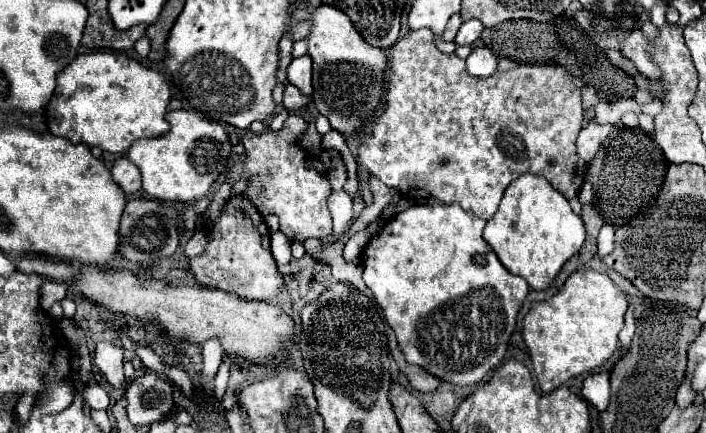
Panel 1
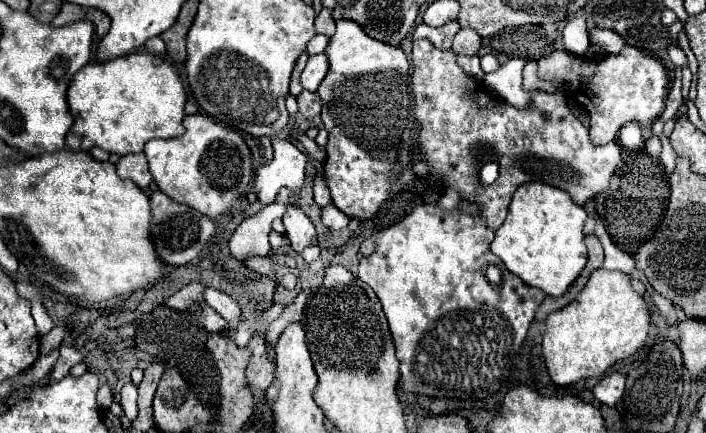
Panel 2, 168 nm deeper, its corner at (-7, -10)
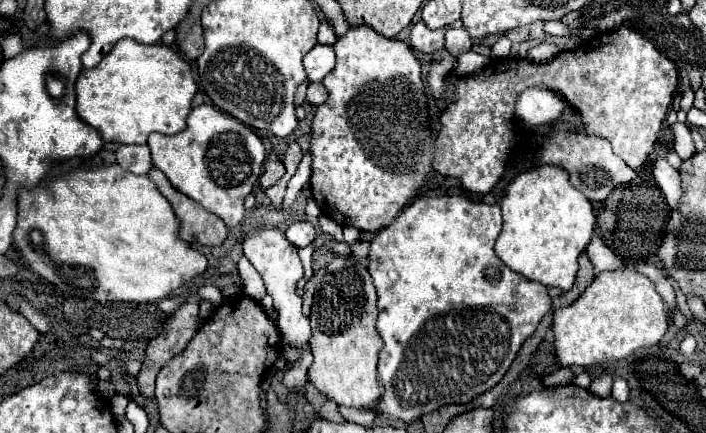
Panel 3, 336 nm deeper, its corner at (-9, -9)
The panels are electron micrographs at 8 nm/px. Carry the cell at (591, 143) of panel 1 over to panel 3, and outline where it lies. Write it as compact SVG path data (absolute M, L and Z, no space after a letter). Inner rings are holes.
M621 27L613 33L599 33L585 41L579 49L561 51L549 63L529 63L527 59L491 59L489 65L471 77L461 77L455 87L453 101L441 115L441 129L435 143L433 171L441 175L453 175L461 179L463 187L477 195L487 195L505 171L511 141L513 141L513 107L517 95L527 87L543 87L563 95L583 117L585 131L595 137L603 137L613 145L615 155L623 157L633 169L641 167L653 153L657 133L667 117L667 111L677 89L677 69L661 55L655 45L643 39L637 31Z

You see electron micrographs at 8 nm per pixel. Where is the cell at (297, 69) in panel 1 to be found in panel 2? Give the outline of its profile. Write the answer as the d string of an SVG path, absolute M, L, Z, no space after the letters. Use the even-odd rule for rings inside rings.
M325 54L309 56L307 66L305 66L303 74L301 74L301 84L303 84L303 88L315 92L315 90L319 88L321 80L323 80L325 74L327 74L327 68L329 68L329 62L327 62L327 56L325 56Z

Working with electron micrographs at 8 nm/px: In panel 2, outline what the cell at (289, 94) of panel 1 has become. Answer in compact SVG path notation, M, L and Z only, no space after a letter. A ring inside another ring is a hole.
M303 90L299 96L297 96L297 102L299 102L299 112L305 116L305 118L313 118L321 112L321 98L317 92L309 92L309 90Z

